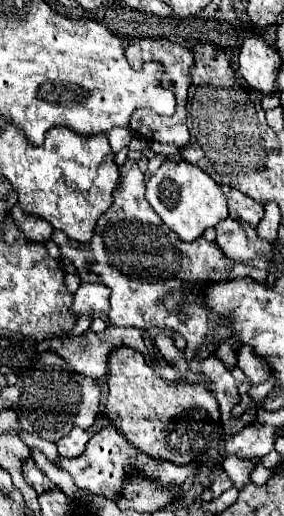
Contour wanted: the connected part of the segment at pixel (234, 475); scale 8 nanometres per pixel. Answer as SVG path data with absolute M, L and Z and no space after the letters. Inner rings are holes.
M227 457L227 461L223 461L223 471L231 477L233 485L237 489L241 489L245 483L249 483L249 475L253 471L253 467L259 463L259 459L237 459L237 457Z

